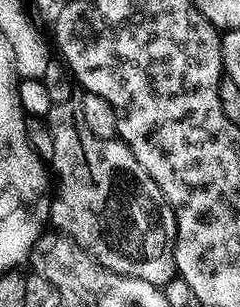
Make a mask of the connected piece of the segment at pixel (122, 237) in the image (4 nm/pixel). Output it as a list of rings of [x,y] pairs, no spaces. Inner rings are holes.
[[[76,100],[52,104],[47,126],[54,143],[51,166],[57,176],[57,194],[52,194],[49,203],[52,228],[83,247],[104,269],[165,286],[177,271],[173,258],[177,224],[163,191],[139,167],[139,159],[124,141],[105,141],[87,131]]]

